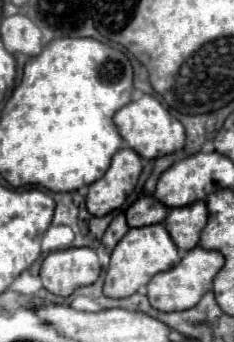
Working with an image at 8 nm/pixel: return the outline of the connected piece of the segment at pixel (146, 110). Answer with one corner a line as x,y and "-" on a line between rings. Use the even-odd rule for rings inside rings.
144,94
140,100
134,100
130,104
126,104
124,108
120,108
114,114
114,124
118,126
122,138
126,140
126,144
136,150
142,158
160,158
172,152
180,152
184,148
184,126
180,120
176,120
162,104
156,96

